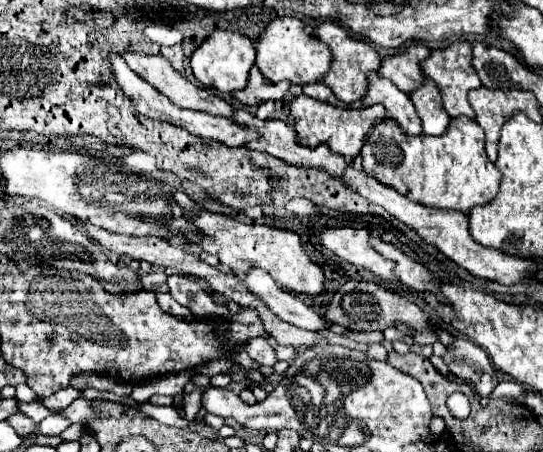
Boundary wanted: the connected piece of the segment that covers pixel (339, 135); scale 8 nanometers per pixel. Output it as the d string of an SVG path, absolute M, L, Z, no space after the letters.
M309 95L295 97L291 101L289 109L291 109L291 115L295 119L295 135L297 135L299 145L305 145L305 147L327 145L333 153L347 157L349 163L353 161L353 157L357 157L361 153L361 147L363 147L371 127L385 119L383 105L373 105L367 109L341 109L341 107L331 105L331 103L311 99Z

